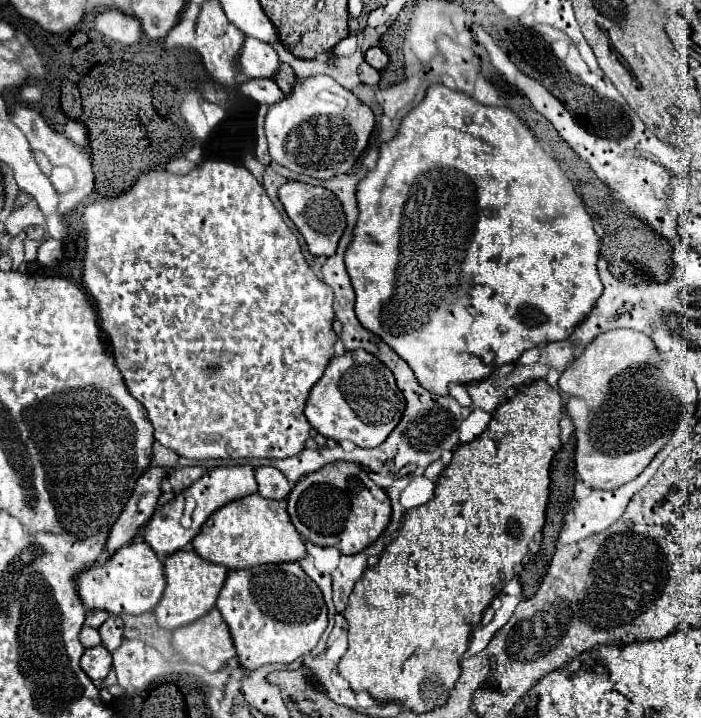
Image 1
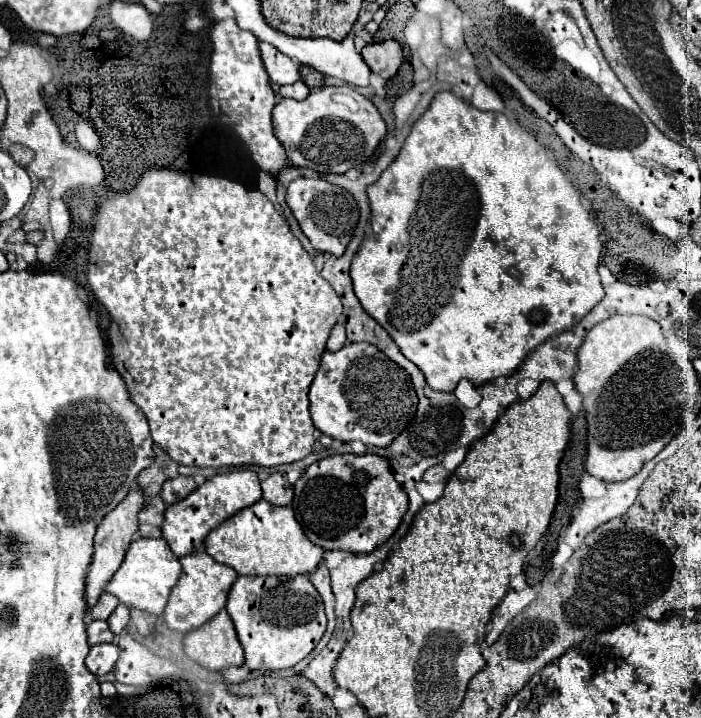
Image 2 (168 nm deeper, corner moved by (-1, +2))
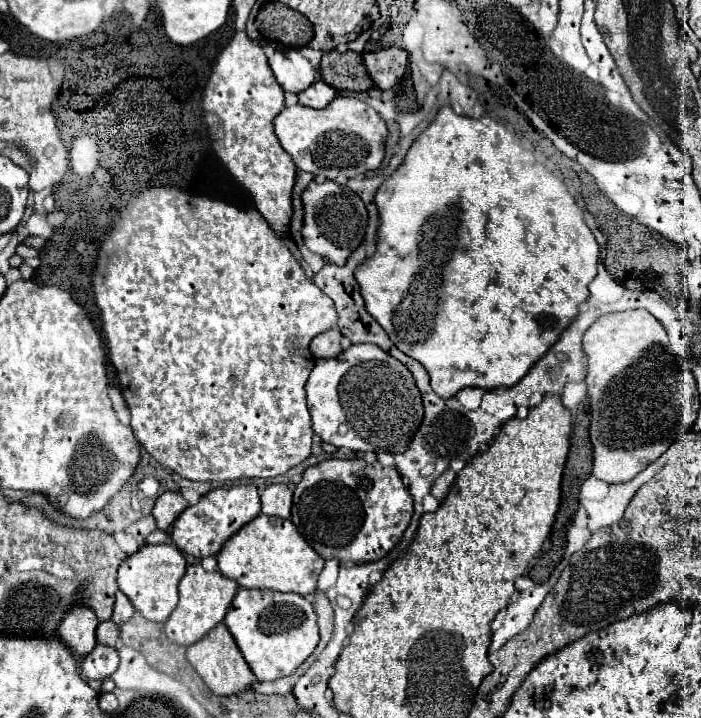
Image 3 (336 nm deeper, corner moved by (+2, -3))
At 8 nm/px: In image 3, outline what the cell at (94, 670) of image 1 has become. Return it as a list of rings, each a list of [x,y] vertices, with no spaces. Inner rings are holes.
[[[97,644],[95,650],[83,658],[83,674],[89,680],[105,680],[119,666],[119,654],[111,646]]]

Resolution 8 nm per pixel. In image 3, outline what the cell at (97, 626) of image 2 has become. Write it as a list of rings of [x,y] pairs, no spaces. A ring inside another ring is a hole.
[[[111,620],[101,622],[101,624],[97,626],[97,642],[99,642],[99,644],[115,646],[117,638],[119,638],[119,626],[117,626],[117,624],[113,624]]]

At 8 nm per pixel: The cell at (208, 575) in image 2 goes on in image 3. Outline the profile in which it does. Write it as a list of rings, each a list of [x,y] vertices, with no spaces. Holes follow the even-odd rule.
[[[201,564],[189,566],[179,582],[179,604],[165,622],[167,638],[185,648],[201,640],[215,624],[219,624],[225,618],[237,590],[239,586],[233,580],[225,578],[221,572],[207,572]]]

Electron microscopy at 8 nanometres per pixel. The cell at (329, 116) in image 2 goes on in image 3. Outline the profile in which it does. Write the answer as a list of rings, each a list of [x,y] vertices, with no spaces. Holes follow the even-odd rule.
[[[339,96],[323,110],[301,104],[287,106],[275,118],[275,134],[299,170],[323,174],[329,180],[343,180],[379,168],[383,160],[387,124],[379,112],[365,102]]]

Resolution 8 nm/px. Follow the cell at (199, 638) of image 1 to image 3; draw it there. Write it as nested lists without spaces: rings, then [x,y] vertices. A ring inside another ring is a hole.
[[[223,622],[217,624],[197,644],[187,648],[187,660],[193,664],[197,674],[211,688],[211,692],[215,692],[217,696],[233,696],[237,692],[243,692],[243,690],[251,688],[257,682],[257,678],[253,676],[251,668],[245,664],[245,660],[243,660],[239,648],[237,648],[233,636],[229,634],[229,630],[227,630],[227,626]]]

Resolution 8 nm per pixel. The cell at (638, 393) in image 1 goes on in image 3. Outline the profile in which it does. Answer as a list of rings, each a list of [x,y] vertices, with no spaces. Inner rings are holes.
[[[623,310],[601,316],[583,336],[583,350],[589,360],[587,386],[591,402],[591,444],[593,444],[593,476],[609,484],[629,482],[651,462],[655,462],[681,432],[681,402],[677,394],[683,358],[671,350],[663,324],[647,310]]]

